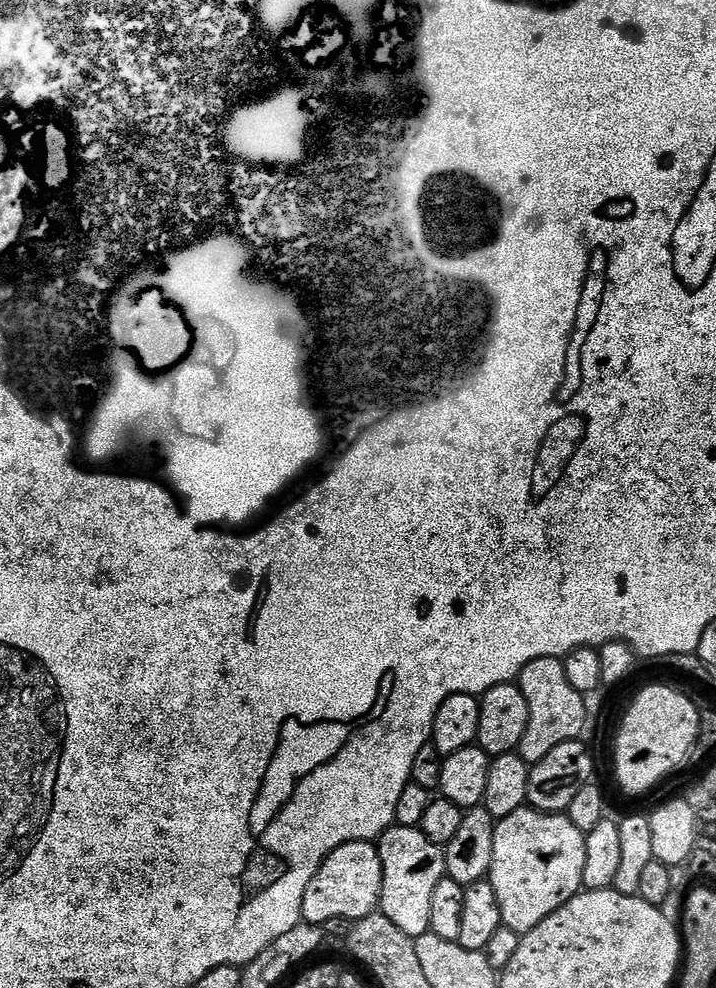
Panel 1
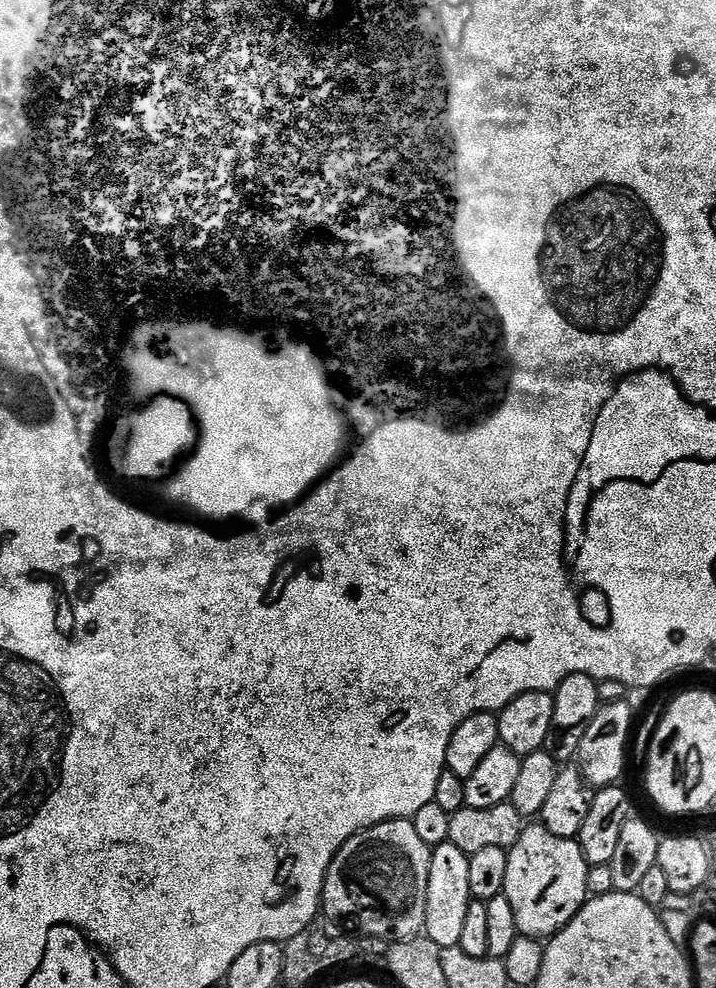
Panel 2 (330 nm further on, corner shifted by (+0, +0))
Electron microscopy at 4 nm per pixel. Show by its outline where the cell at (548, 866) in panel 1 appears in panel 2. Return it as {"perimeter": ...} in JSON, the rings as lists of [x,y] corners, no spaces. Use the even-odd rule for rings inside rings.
{"perimeter":[[[532,822],[520,833],[518,842],[507,849],[508,861],[506,862],[506,882],[502,895],[510,902],[514,909],[514,922],[518,926],[520,935],[534,936],[537,938],[551,938],[561,932],[588,903],[588,859],[580,849],[579,839],[567,840],[550,834],[544,825]]]}

